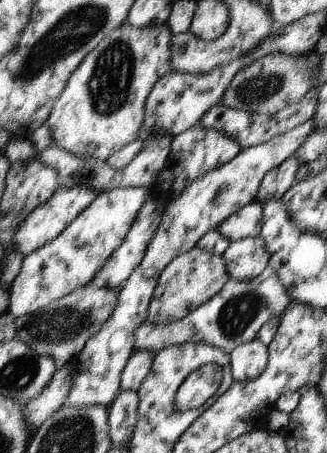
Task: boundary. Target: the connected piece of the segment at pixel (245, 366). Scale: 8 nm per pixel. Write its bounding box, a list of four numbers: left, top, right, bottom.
[230,339,269,382]

